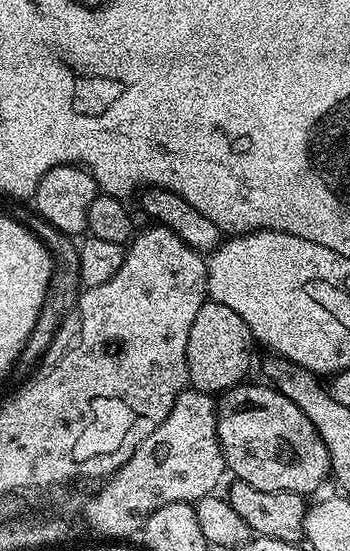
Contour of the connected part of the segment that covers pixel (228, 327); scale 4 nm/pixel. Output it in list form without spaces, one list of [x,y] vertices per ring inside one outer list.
[[[206,299],[203,306],[199,306],[199,314],[195,314],[195,322],[191,322],[191,334],[187,334],[187,374],[189,384],[196,391],[220,394],[246,379],[249,367],[253,364],[253,348],[255,341],[253,332],[231,310],[223,306],[223,302]]]

